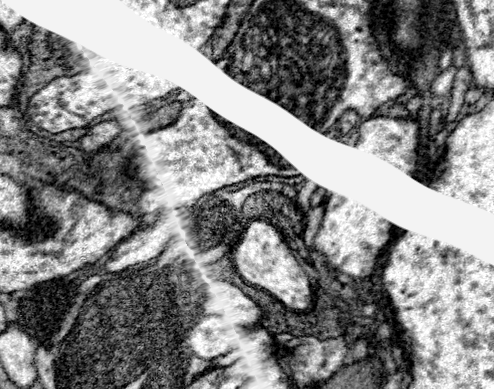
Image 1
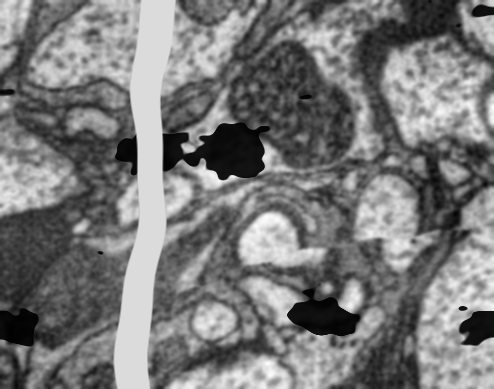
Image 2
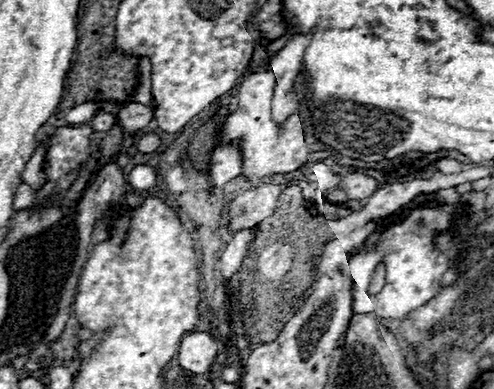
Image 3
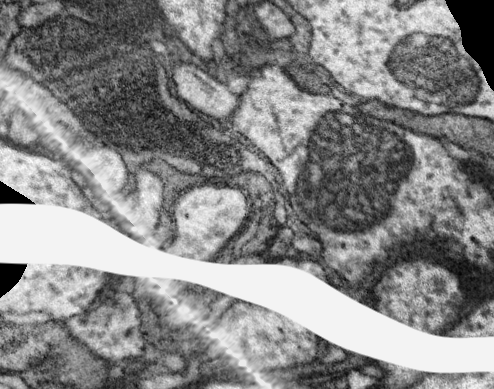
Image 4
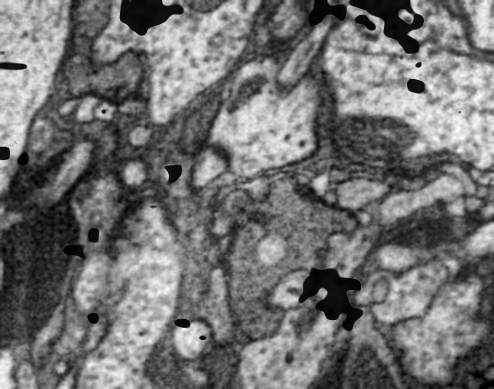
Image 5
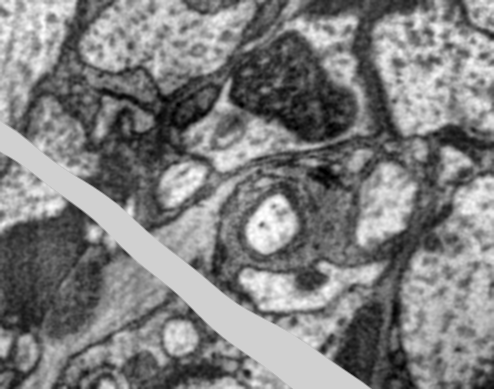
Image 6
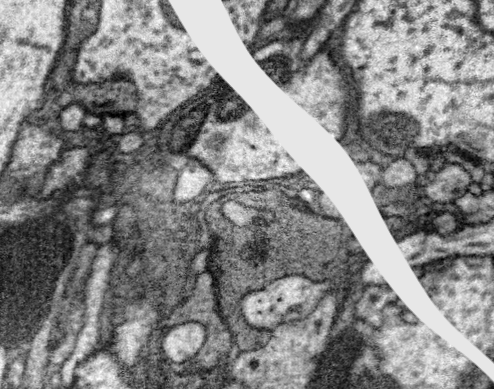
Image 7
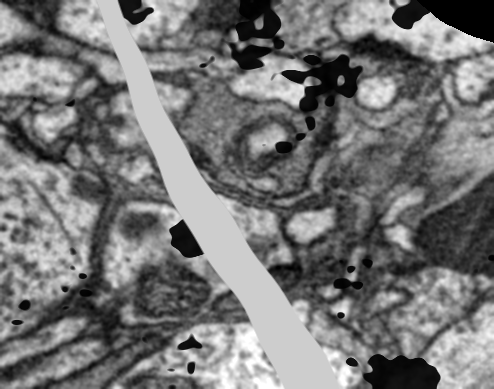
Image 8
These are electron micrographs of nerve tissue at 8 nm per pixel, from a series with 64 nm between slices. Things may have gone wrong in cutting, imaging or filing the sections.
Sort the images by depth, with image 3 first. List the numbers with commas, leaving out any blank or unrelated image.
3, 5, 7, 8, 6, 2, 4, 1

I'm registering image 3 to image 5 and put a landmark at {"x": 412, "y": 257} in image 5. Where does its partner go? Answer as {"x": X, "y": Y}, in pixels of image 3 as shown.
{"x": 408, "y": 248}

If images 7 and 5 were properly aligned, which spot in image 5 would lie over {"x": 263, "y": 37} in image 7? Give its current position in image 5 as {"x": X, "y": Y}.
{"x": 252, "y": 46}

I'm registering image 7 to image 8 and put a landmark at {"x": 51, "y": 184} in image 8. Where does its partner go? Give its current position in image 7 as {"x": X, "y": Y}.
{"x": 427, "y": 117}

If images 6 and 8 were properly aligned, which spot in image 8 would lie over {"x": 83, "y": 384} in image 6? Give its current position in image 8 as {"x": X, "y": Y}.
{"x": 491, "y": 96}

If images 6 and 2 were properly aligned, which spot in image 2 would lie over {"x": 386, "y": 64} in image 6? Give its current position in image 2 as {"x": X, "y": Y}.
{"x": 380, "y": 80}

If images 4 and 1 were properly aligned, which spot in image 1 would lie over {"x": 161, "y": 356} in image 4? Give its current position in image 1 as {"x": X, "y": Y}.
{"x": 352, "y": 324}

